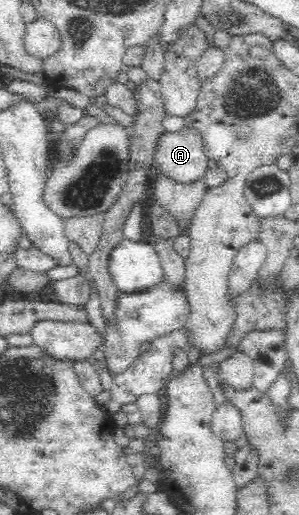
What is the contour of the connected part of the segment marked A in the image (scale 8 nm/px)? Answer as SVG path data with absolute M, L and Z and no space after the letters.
M184 126L178 132L165 132L159 139L156 147L152 173L165 172L180 183L192 183L201 180L208 172L208 156L201 132L195 128Z

